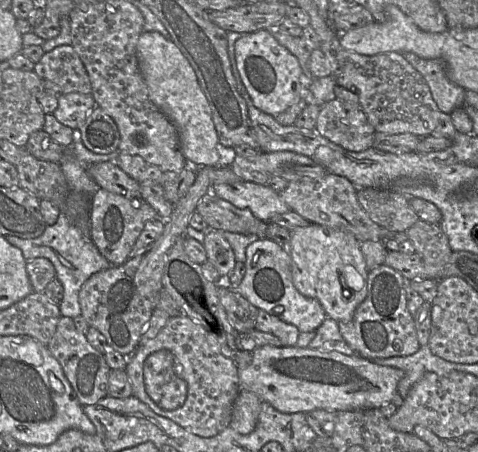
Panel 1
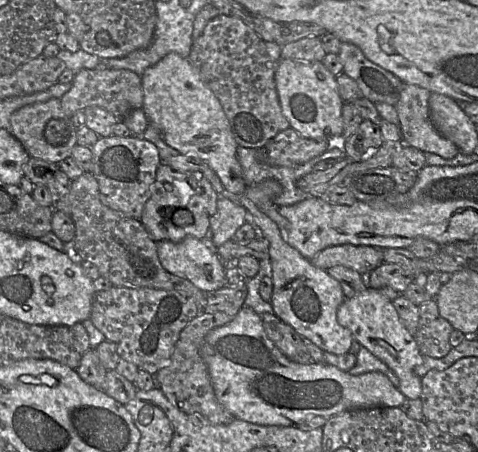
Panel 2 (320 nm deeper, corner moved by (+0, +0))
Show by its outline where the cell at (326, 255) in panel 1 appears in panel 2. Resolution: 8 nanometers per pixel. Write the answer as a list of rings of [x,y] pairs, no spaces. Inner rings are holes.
[[[368,287],[365,291],[347,297],[337,310],[339,324],[347,328],[364,348],[383,361],[398,377],[398,390],[407,399],[421,396],[421,377],[414,373],[414,368],[422,362],[414,336],[406,329],[392,303],[379,290]]]

